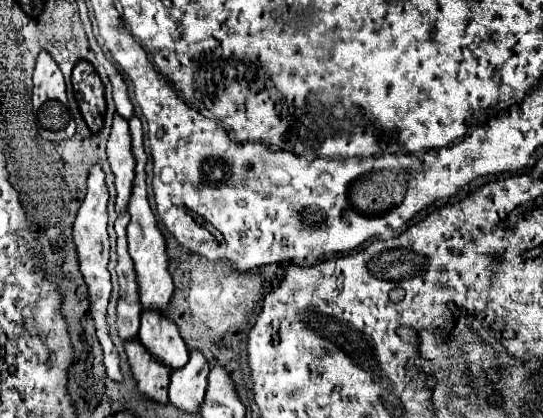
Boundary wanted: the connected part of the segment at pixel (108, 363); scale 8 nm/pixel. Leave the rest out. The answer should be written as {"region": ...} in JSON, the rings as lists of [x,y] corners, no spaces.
{"region":[[[95,163],[89,169],[89,177],[87,177],[87,195],[79,207],[75,225],[73,225],[73,239],[77,245],[77,253],[79,253],[79,265],[81,265],[81,273],[89,285],[89,299],[91,299],[91,315],[97,327],[97,337],[101,341],[103,353],[105,353],[105,369],[107,375],[113,381],[123,381],[123,373],[119,367],[119,353],[117,347],[113,345],[111,337],[109,337],[109,325],[107,325],[107,305],[109,305],[109,297],[111,297],[111,277],[107,271],[107,263],[109,263],[109,235],[107,235],[107,199],[109,199],[109,191],[105,185],[105,171],[101,169],[99,163]]]}

